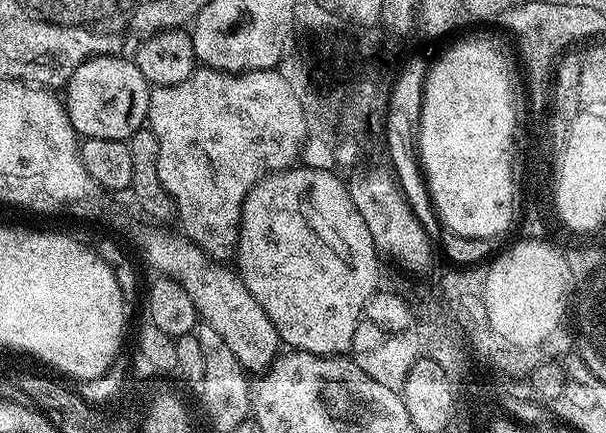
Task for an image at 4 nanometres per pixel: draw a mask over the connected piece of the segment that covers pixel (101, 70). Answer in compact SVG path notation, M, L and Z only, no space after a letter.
M102 56L83 61L70 75L67 99L71 102L70 121L81 138L114 139L127 142L148 120L150 86L138 71L135 60L127 57Z

